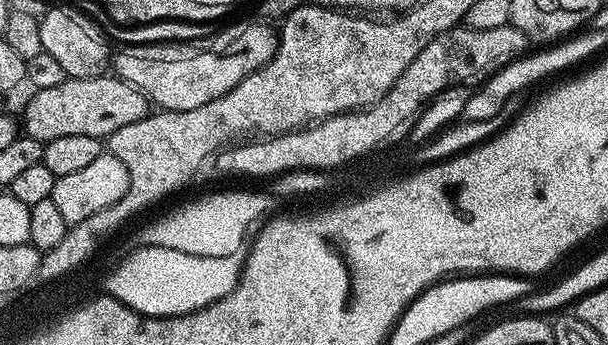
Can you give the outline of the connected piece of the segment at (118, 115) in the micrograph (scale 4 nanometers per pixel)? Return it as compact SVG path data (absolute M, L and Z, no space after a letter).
M114 76L102 78L66 78L57 88L35 90L21 117L21 130L26 137L41 143L57 140L57 136L93 136L110 138L117 128L137 124L147 117L149 103L133 84Z

